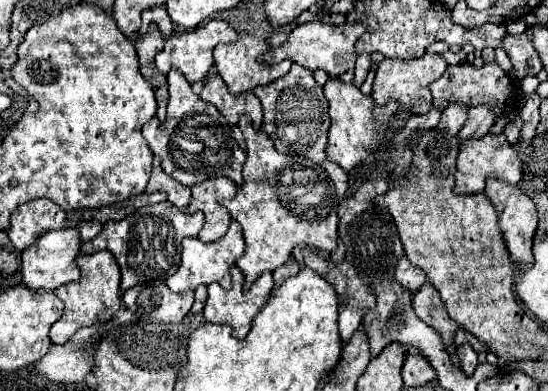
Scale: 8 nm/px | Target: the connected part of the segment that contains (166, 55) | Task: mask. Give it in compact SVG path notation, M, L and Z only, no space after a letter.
M219 19L207 21L207 23L199 25L193 31L175 33L169 39L165 39L165 49L155 57L157 69L167 75L175 67L175 69L179 69L185 75L185 79L189 83L205 81L207 75L209 75L209 71L211 71L211 65L213 65L213 47L217 43L235 43L235 41L237 41L237 33L235 33L235 29L229 23L219 21Z

